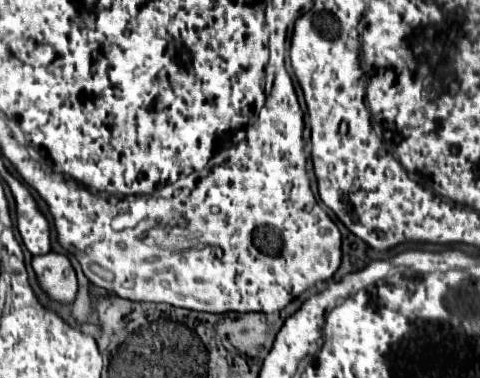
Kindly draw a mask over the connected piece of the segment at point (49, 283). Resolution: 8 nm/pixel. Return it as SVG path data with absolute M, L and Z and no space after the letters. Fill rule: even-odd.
M51 251L47 255L33 257L31 265L37 273L37 279L43 287L43 291L47 291L51 299L67 301L67 303L75 301L77 276L67 255Z

